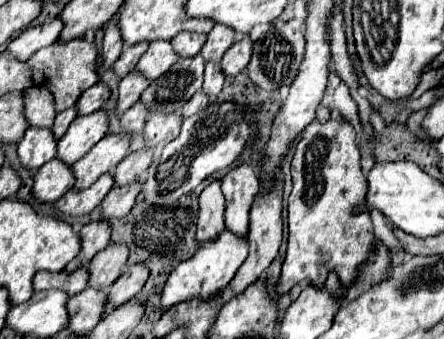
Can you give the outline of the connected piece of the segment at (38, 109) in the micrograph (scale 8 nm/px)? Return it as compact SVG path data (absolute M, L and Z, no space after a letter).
M26 88L22 92L24 96L24 116L30 126L34 128L50 128L56 110L54 110L54 98L46 88Z

